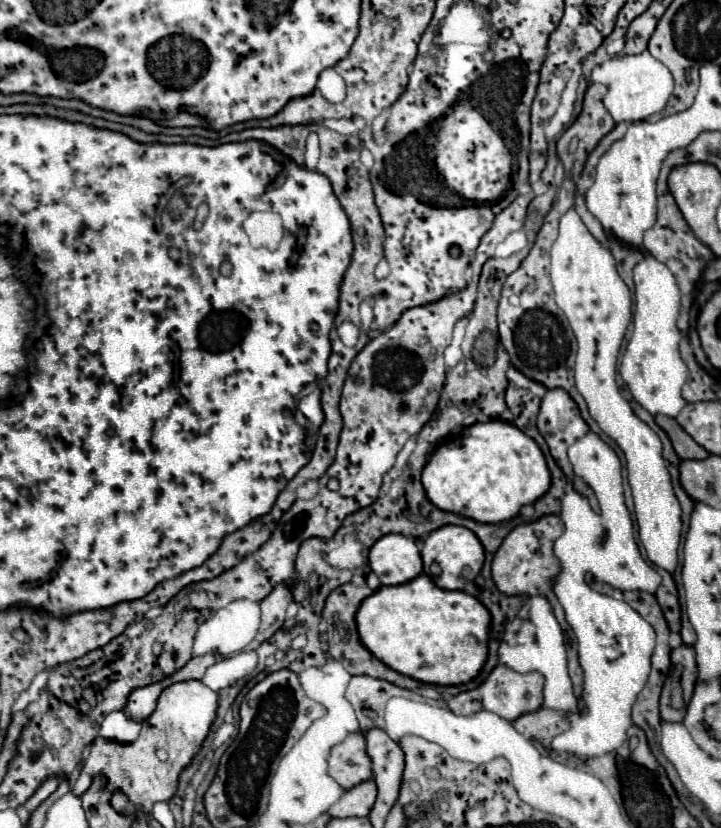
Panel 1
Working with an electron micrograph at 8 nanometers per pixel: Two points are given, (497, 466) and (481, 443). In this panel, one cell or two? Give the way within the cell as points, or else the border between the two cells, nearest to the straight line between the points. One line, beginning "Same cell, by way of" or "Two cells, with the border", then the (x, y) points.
Same cell, by way of (485, 457)

